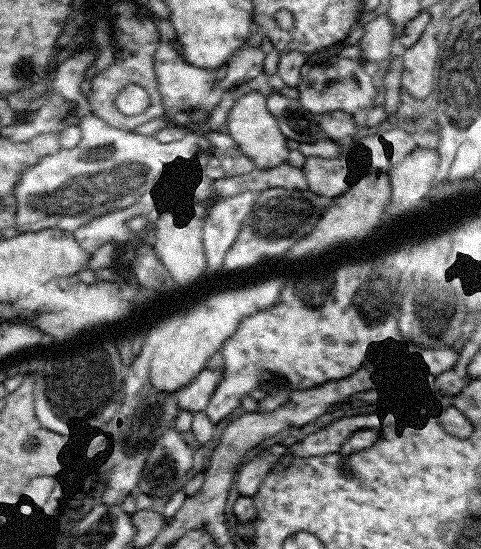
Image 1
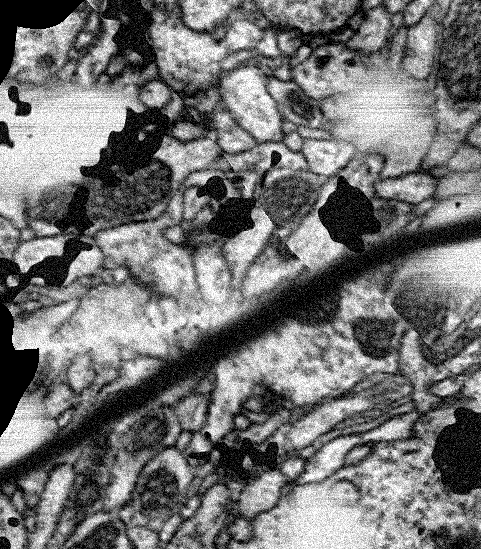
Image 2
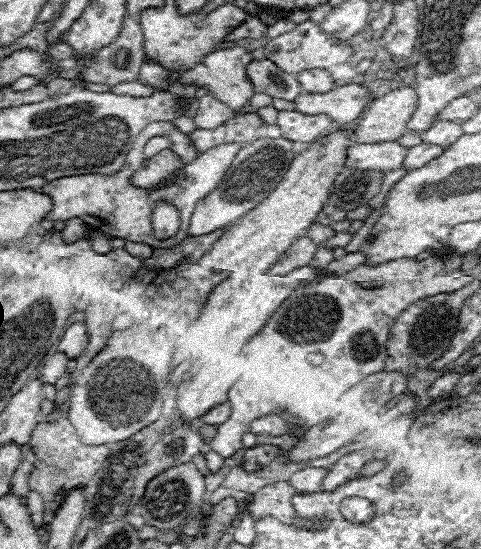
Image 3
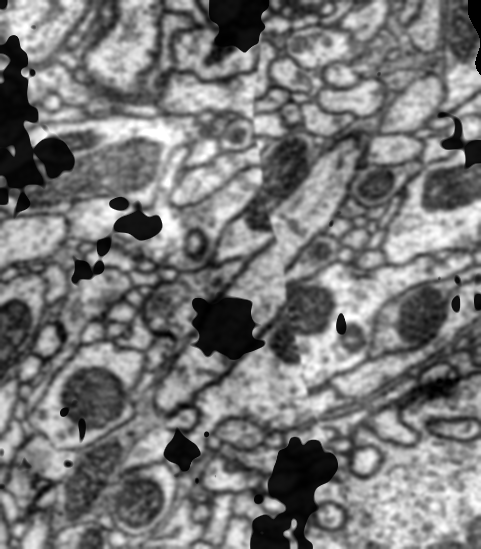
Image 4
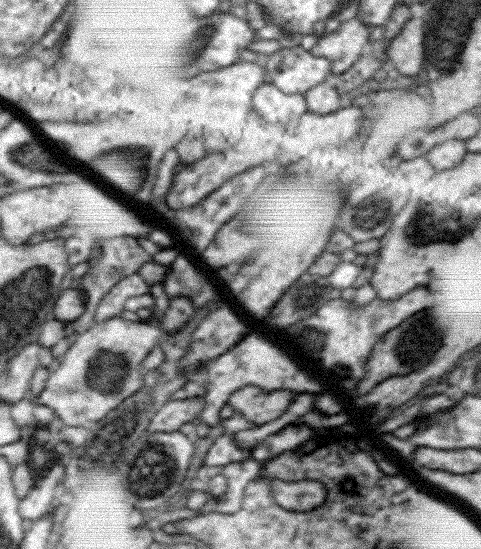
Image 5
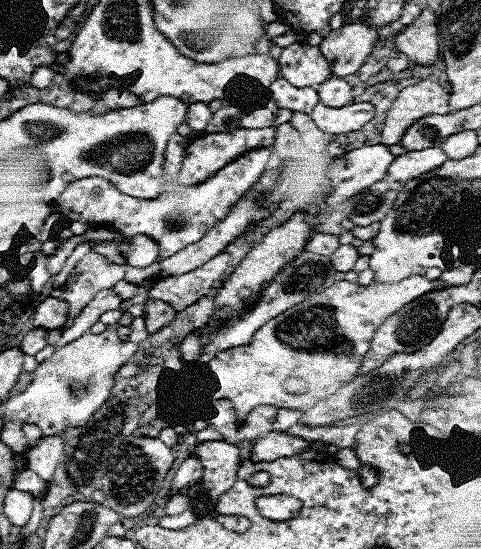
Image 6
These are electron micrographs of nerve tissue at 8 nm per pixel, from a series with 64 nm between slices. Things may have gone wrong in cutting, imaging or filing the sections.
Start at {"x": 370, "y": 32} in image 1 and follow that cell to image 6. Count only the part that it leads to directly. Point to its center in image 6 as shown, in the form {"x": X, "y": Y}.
{"x": 351, "y": 46}

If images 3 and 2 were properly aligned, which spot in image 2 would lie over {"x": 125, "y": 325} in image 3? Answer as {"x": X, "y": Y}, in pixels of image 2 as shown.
{"x": 131, "y": 360}

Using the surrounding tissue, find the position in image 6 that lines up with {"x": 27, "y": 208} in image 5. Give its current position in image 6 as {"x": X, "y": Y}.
{"x": 4, "y": 224}

